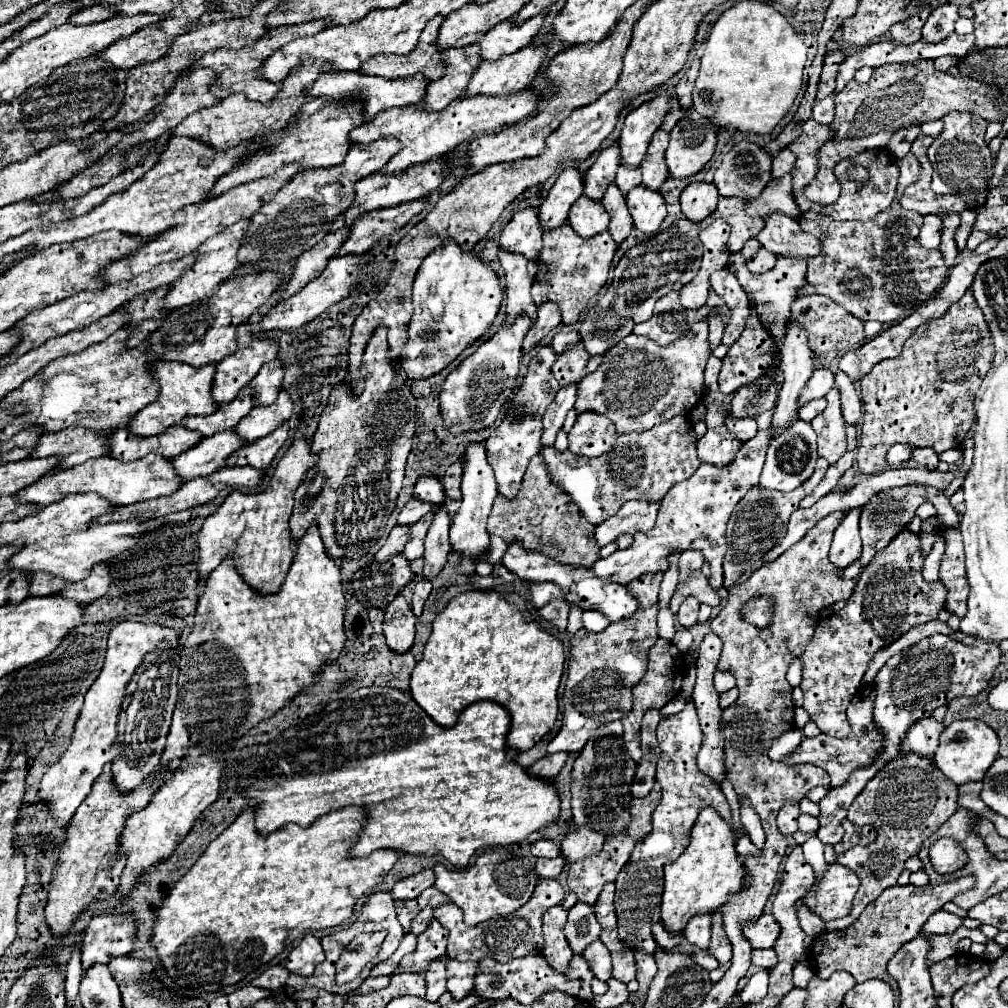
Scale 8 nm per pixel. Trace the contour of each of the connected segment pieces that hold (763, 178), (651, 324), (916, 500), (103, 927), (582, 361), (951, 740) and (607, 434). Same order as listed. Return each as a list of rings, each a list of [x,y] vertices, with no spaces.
[[[737,141],[715,169],[715,185],[723,197],[759,197],[771,179],[771,155],[757,143]]]
[[[669,291],[655,303],[653,317],[645,323],[637,323],[633,327],[633,333],[649,337],[657,345],[669,345],[669,343],[681,339],[683,335],[687,335],[691,325],[697,319],[707,319],[709,311],[711,311],[709,305],[705,305],[697,311],[689,311],[689,309],[681,307],[677,291]]]
[[[893,487],[893,489],[885,489],[877,495],[873,495],[863,511],[861,511],[861,533],[863,533],[863,553],[861,553],[861,565],[865,567],[873,555],[883,549],[883,545],[887,545],[903,527],[909,525],[911,517],[915,515],[915,509],[923,503],[923,501],[947,501],[947,497],[935,489],[935,487]]]
[[[99,913],[93,915],[89,927],[85,929],[83,937],[83,969],[95,965],[95,963],[107,963],[109,957],[115,955],[129,955],[133,951],[133,945],[137,941],[137,921],[131,913]]]
[[[569,345],[553,365],[553,375],[560,387],[570,383],[579,383],[589,373],[592,373],[602,363],[604,355],[589,355],[585,345]]]
[[[953,721],[945,731],[941,733],[939,747],[935,751],[935,765],[941,769],[941,773],[955,781],[955,785],[963,785],[969,781],[981,781],[987,773],[987,769],[993,765],[997,759],[999,751],[999,737],[997,733],[985,725],[983,721]]]
[[[581,413],[569,431],[569,449],[575,455],[599,457],[617,443],[615,425],[599,413]]]

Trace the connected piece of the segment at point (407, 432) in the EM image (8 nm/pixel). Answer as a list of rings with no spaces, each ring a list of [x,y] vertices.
[[[381,325],[373,331],[365,347],[361,371],[365,371],[365,389],[361,393],[355,393],[349,383],[337,383],[331,391],[329,403],[325,405],[319,427],[313,435],[313,451],[319,455],[319,461],[307,471],[305,481],[295,491],[295,507],[291,515],[293,539],[301,539],[301,535],[305,535],[305,529],[315,519],[329,557],[341,559],[363,557],[369,551],[371,543],[383,537],[389,515],[395,511],[395,501],[405,477],[405,461],[415,435],[415,397],[411,393],[411,387],[407,385],[405,373],[401,373],[399,363],[389,359],[387,329]]]

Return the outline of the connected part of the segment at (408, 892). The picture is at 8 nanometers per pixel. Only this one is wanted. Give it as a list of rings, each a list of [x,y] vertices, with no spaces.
[[[423,869],[421,873],[415,873],[413,877],[405,877],[395,883],[393,887],[393,899],[417,899],[421,891],[431,887],[435,883],[435,875],[431,869]]]

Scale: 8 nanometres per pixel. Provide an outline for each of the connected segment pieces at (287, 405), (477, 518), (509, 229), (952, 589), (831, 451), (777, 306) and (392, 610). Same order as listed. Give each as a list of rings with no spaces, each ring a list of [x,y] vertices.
[[[281,391],[277,401],[269,407],[253,407],[249,415],[245,415],[237,427],[233,429],[245,445],[251,445],[253,441],[269,435],[275,431],[281,423],[285,423],[293,415],[293,401],[289,393]]]
[[[483,443],[465,445],[465,455],[461,459],[463,459],[463,479],[461,479],[463,499],[461,499],[459,511],[453,515],[453,521],[451,521],[451,545],[461,555],[477,559],[489,547],[489,533],[485,527],[487,527],[487,517],[491,513],[493,499],[497,495],[497,485],[495,485],[493,469],[485,457]]]
[[[537,207],[521,209],[505,225],[499,245],[507,251],[521,253],[529,259],[535,259],[541,249],[541,227],[537,225]]]
[[[949,529],[943,531],[947,549],[945,555],[941,559],[941,571],[939,571],[939,579],[943,581],[943,585],[947,587],[947,603],[945,607],[963,617],[967,611],[967,595],[969,595],[969,583],[965,577],[965,555],[963,555],[963,541],[961,541],[961,533],[959,529]]]
[[[833,387],[827,395],[827,409],[817,415],[811,425],[817,433],[817,453],[827,459],[829,463],[835,463],[847,449],[845,443],[845,425],[843,425],[843,417],[841,417],[841,407],[839,407],[839,393]]]
[[[735,253],[729,257],[729,263],[727,263],[727,269],[737,277],[737,281],[741,283],[741,287],[749,293],[759,317],[761,317],[761,323],[765,325],[765,329],[771,331],[771,335],[775,337],[775,341],[779,341],[777,345],[777,353],[779,353],[779,347],[781,347],[781,339],[783,339],[783,333],[785,333],[785,325],[789,321],[789,315],[791,315],[791,303],[797,295],[797,289],[803,285],[803,279],[805,279],[805,271],[807,271],[807,261],[801,261],[801,257],[777,257],[777,263],[771,271],[763,273],[763,275],[755,275],[751,273],[743,259],[741,253]]]
[[[397,595],[387,605],[383,619],[383,635],[387,639],[387,645],[397,653],[405,653],[413,645],[415,615],[403,595]]]

